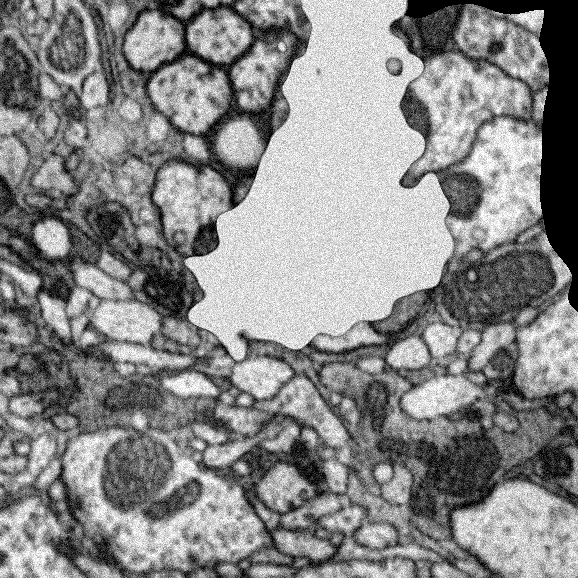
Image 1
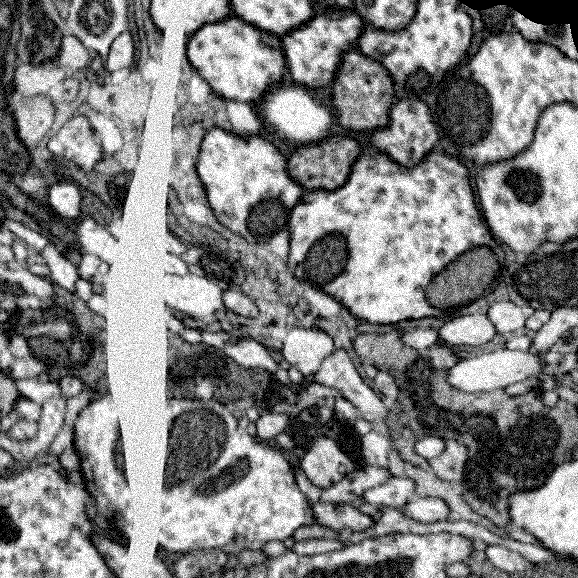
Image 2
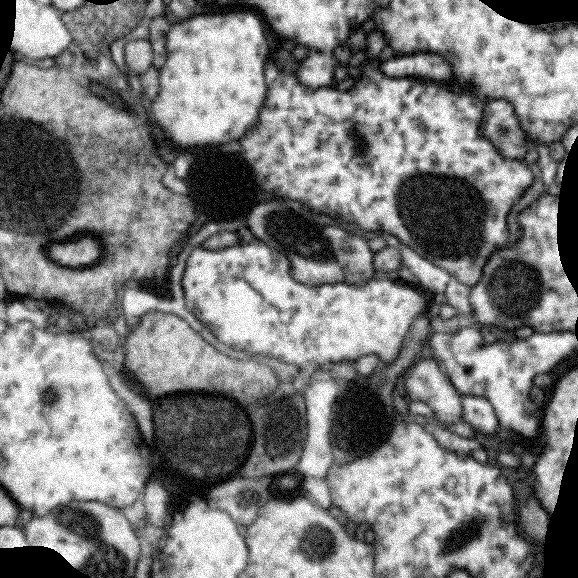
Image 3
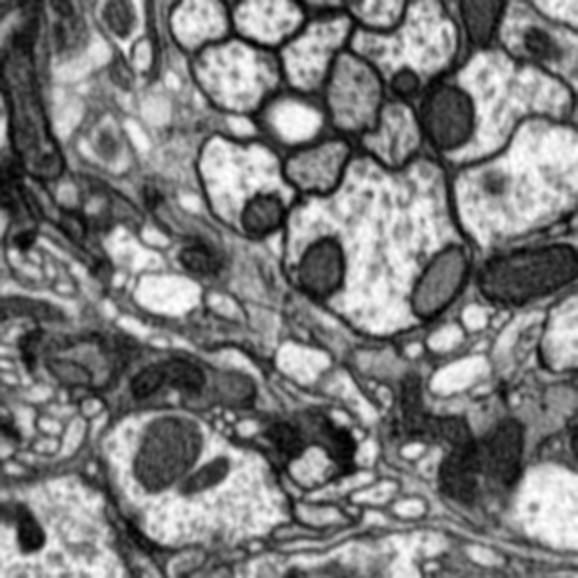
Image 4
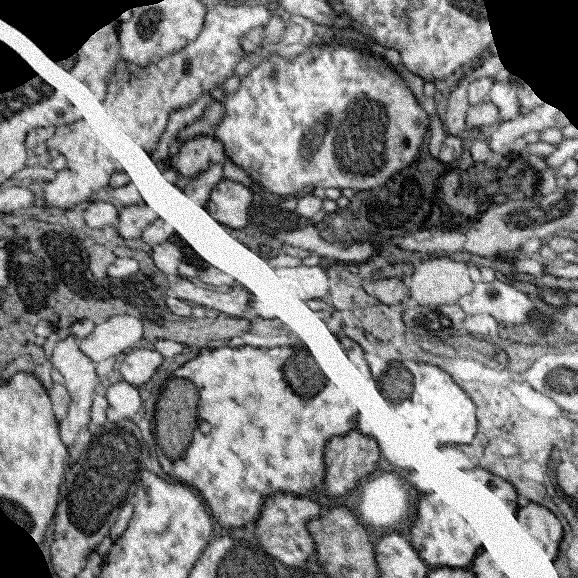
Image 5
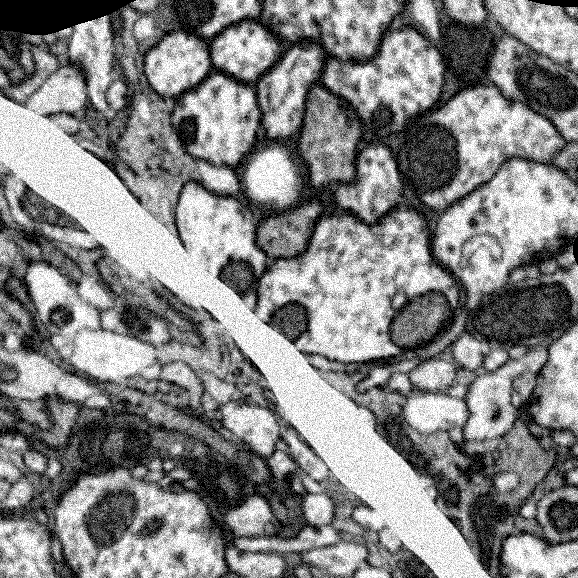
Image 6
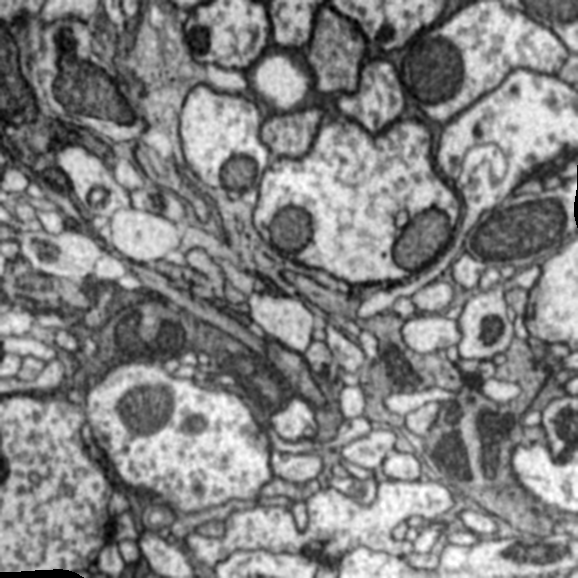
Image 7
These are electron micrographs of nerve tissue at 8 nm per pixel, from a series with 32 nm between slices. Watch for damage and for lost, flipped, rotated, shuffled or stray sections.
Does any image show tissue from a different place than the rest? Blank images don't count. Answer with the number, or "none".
3

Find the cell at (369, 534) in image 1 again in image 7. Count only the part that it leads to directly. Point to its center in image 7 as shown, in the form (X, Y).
(397, 466)

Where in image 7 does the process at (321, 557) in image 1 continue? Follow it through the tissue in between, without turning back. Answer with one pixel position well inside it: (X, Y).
(298, 468)

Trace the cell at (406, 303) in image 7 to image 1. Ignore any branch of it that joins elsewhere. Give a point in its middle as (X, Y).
(374, 365)

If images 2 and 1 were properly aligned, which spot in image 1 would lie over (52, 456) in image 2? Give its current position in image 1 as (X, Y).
(41, 486)

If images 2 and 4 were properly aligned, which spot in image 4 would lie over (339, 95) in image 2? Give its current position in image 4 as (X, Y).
(330, 95)

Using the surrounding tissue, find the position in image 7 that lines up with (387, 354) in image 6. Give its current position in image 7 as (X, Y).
(391, 276)

